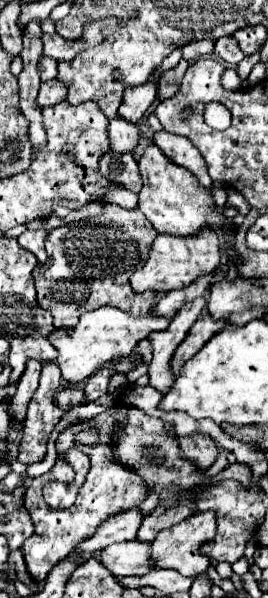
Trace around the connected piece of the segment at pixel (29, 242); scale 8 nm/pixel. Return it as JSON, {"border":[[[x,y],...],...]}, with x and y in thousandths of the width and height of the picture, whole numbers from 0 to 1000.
{"border":[[[93,385],[93,388],[63,398],[63,405],[71,405],[71,411],[78,411],[86,418],[131,425],[131,431],[146,435],[146,441],[168,441],[168,438],[175,438],[175,421],[168,421],[168,415],[160,415],[168,398],[175,398],[175,388],[168,388],[168,385]]]}

